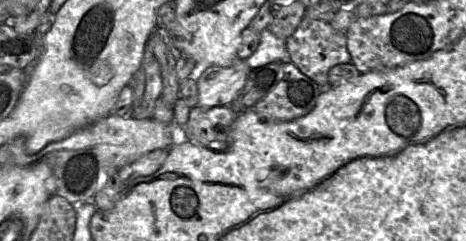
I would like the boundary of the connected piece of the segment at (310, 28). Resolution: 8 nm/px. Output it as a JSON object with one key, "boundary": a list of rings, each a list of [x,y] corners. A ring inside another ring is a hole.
{"boundary":[[[304,17],[295,32],[284,42],[286,42],[289,61],[291,61],[304,75],[320,86],[322,90],[328,88],[328,73],[332,67],[338,64],[351,62],[351,55],[347,48],[346,33],[335,29],[331,23],[327,21]]]}

